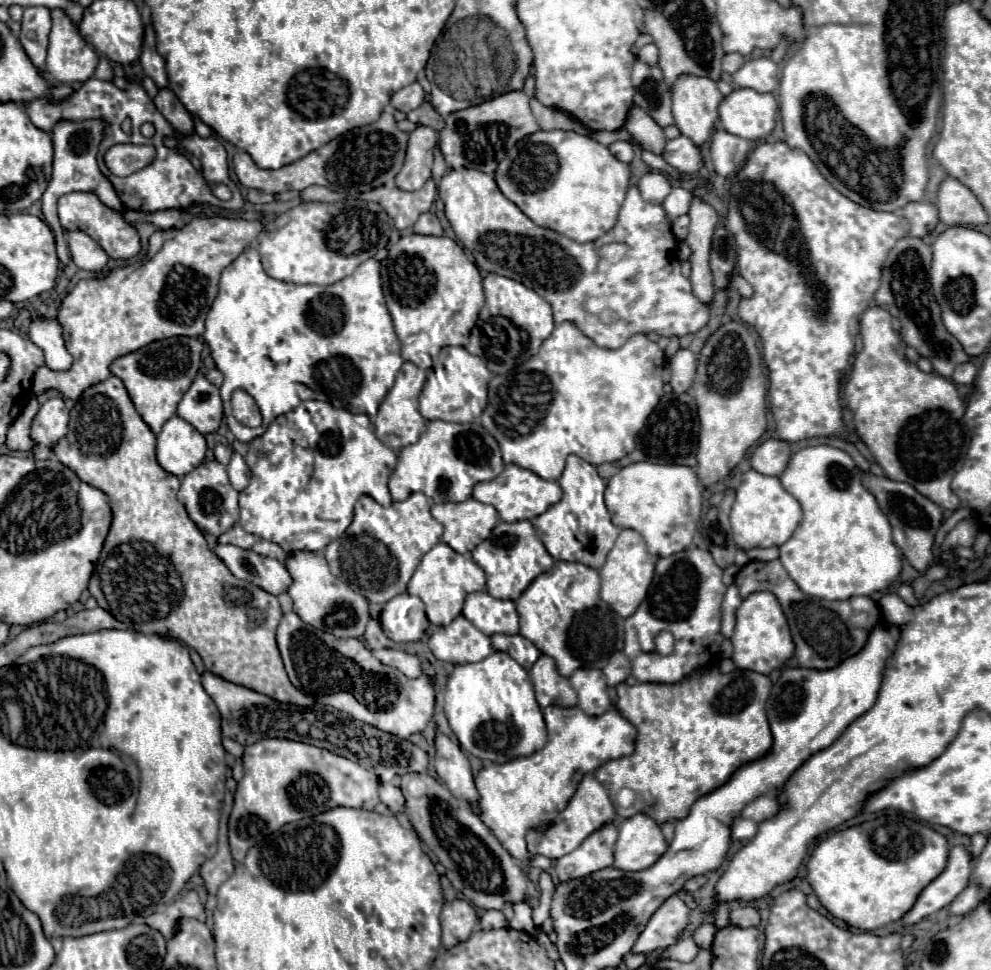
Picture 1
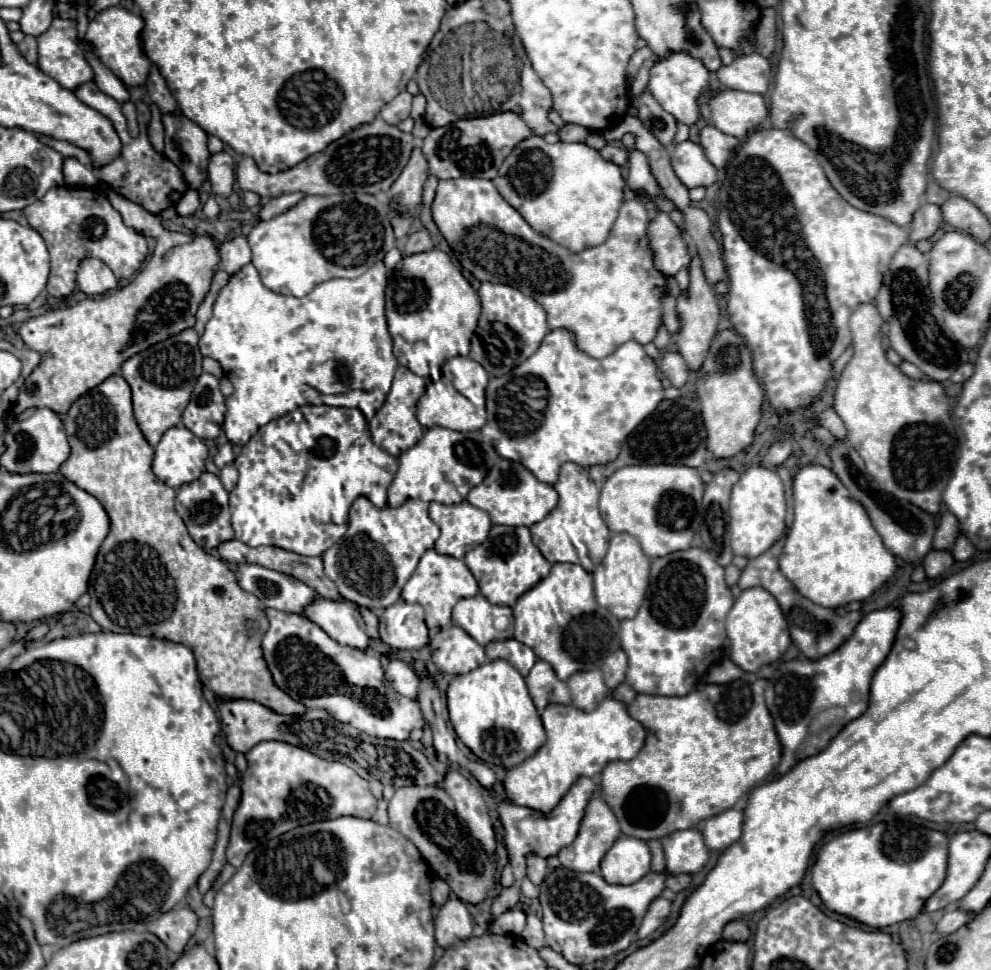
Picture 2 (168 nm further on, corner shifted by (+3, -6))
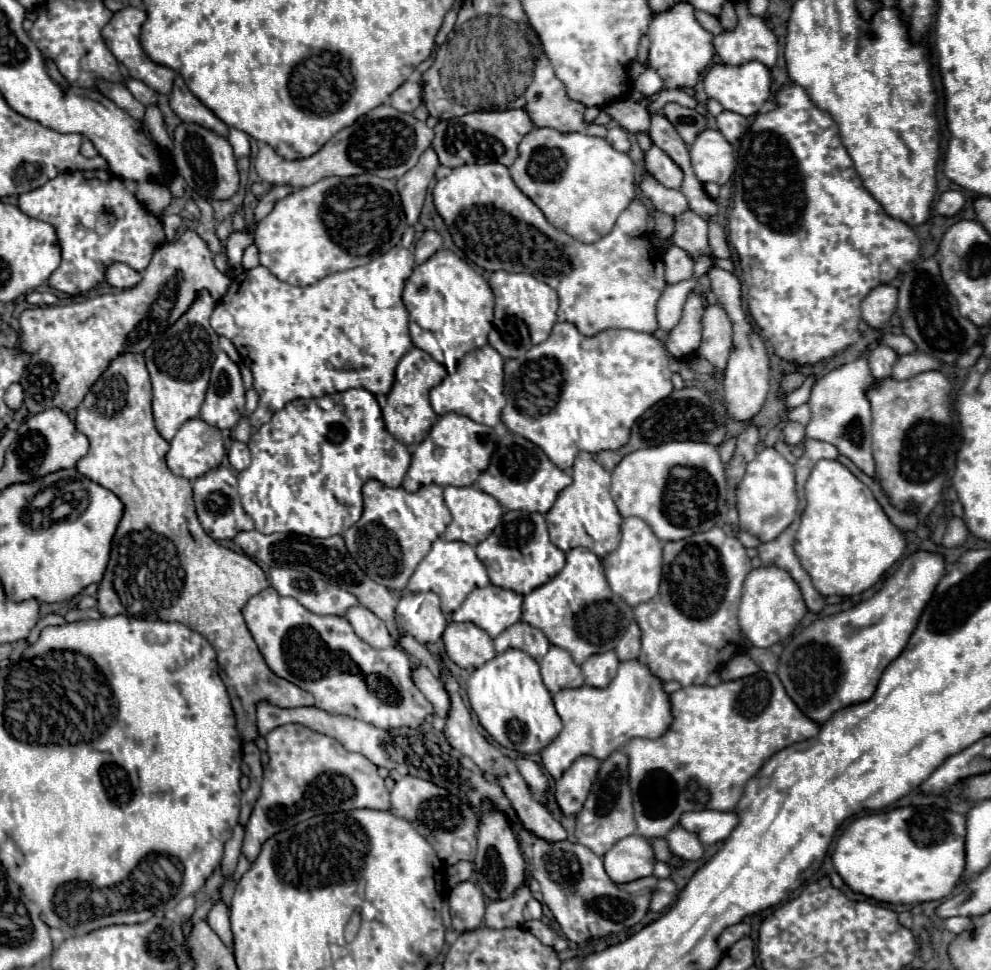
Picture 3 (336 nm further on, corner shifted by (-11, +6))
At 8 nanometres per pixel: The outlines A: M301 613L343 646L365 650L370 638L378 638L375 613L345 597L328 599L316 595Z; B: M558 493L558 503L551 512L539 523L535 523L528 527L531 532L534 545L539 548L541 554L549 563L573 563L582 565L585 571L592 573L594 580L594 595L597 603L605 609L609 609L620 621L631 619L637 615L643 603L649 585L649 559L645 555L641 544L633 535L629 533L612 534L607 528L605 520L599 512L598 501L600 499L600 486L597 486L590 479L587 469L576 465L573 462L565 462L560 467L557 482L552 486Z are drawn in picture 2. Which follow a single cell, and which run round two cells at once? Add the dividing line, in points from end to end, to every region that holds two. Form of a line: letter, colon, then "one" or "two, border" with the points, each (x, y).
A: two, border (360, 608), (359, 612), (364, 623), (366, 635), (369, 638)
B: two, border (612, 534), (609, 538), (604, 557), (593, 573)

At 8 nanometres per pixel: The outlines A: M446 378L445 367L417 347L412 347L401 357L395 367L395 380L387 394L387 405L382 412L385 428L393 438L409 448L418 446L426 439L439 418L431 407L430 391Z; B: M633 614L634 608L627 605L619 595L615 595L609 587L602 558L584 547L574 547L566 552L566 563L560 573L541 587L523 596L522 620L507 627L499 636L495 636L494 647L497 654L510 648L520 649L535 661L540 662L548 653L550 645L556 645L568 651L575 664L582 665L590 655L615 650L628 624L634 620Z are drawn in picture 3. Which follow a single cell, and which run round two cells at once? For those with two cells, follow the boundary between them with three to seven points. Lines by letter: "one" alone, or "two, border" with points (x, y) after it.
A: one
B: two, border (521, 620), (538, 628), (550, 644)

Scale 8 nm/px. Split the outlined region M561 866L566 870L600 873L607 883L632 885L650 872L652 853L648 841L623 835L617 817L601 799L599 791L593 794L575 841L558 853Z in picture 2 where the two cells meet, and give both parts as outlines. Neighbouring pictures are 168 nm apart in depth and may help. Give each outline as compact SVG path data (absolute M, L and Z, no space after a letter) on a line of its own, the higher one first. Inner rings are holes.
M597 791L593 794L591 801L589 801L589 806L587 807L575 841L569 847L565 847L565 849L559 851L558 858L561 861L560 865L565 867L566 870L577 871L579 873L600 873L601 861L621 834L617 817L610 810L609 805L601 799L599 791Z
M621 834L601 861L600 875L607 883L632 885L650 872L651 863L648 841Z

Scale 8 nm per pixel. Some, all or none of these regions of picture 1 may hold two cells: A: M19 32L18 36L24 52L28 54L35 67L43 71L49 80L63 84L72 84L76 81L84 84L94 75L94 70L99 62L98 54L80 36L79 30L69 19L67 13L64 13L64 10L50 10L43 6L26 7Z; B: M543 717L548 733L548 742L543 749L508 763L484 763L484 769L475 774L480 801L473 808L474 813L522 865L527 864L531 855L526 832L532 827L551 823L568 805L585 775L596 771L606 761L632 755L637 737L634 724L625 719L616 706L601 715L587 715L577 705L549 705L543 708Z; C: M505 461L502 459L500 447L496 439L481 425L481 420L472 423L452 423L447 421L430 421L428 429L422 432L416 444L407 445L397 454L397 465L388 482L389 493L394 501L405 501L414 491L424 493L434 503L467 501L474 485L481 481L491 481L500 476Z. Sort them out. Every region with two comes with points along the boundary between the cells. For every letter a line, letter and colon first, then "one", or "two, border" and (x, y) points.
A: two, border (51, 10), (51, 27), (48, 33), (48, 43), (42, 70)
B: one
C: one

